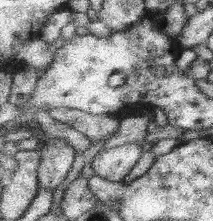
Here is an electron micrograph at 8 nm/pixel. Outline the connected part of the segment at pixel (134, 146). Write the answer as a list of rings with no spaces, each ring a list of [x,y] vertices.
[[[127,143],[120,147],[99,150],[92,158],[91,168],[95,175],[114,182],[122,182],[134,165],[140,161],[146,147],[140,143]]]

